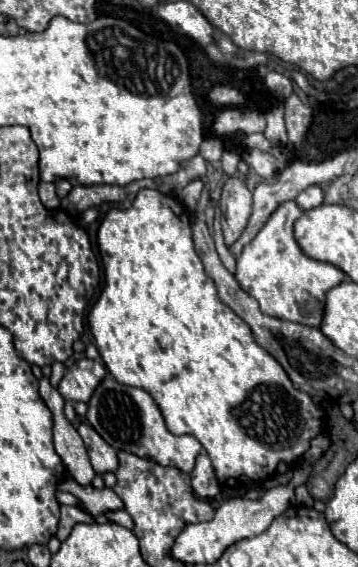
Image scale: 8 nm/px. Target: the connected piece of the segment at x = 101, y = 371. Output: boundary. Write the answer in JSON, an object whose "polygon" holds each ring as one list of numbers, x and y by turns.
{"polygon":[[83,358,75,362,67,374,63,376,59,384,59,394,65,400,73,402,89,402,99,382,105,378,107,368,101,362,93,362,89,358]]}

